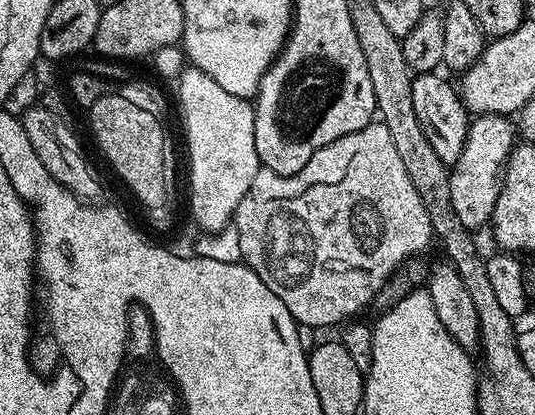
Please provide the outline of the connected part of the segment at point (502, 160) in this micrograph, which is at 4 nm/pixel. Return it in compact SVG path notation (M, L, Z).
M487 113L475 116L471 120L464 151L460 151L460 159L456 159L456 163L450 169L452 208L455 209L460 223L464 223L464 227L478 231L481 225L489 226L496 199L500 195L506 161L510 158L515 144L516 125L509 116Z

